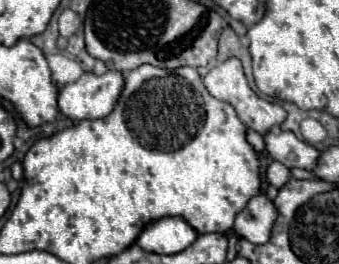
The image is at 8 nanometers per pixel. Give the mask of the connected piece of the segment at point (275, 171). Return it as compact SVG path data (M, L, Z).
M272 162L266 170L266 180L276 186L282 188L288 180L290 180L290 168L286 168L282 162Z

